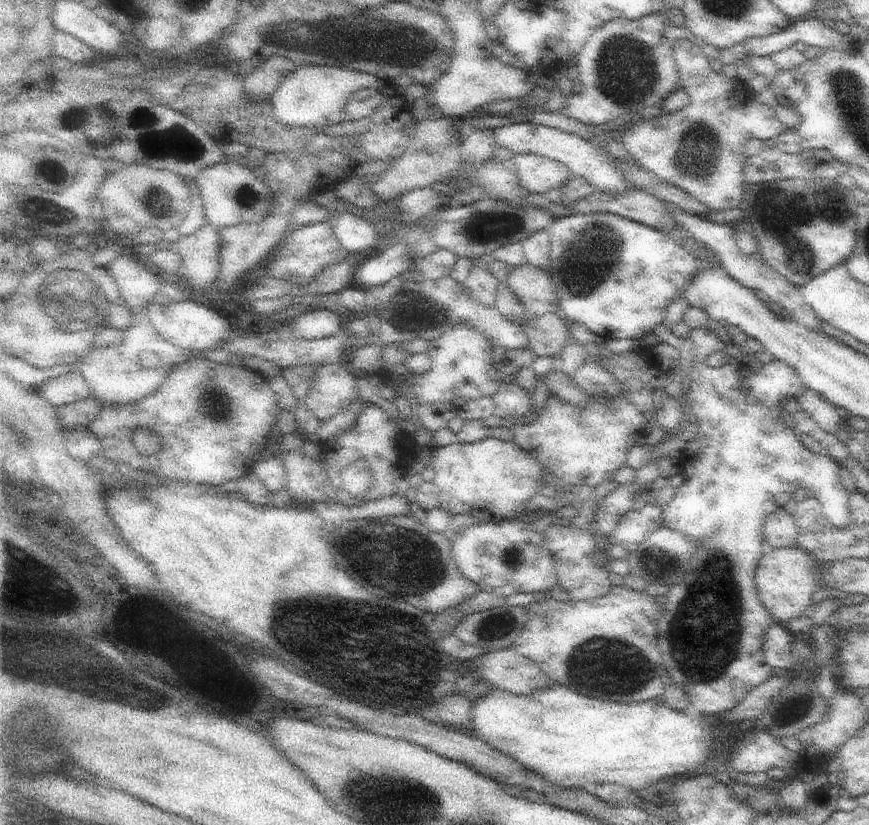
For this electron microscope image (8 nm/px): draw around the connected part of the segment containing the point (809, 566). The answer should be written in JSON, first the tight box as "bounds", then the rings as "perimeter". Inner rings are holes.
{"bounds":[755,547,827,625],"perimeter":[[[799,547],[766,549],[755,574],[755,587],[764,608],[784,625],[803,616],[804,610],[813,604],[816,590],[827,585],[827,578],[820,573],[820,566],[824,564]]]}

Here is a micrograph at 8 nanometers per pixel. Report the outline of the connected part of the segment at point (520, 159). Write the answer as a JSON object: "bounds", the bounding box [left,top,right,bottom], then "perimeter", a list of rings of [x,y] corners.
{"bounds":[513,153,573,194],"perimeter":[[[520,153],[513,159],[516,176],[529,193],[545,194],[552,188],[561,188],[573,178],[566,164],[536,153]]]}

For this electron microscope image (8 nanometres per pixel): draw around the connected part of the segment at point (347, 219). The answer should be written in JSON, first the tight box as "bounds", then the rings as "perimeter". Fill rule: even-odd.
{"bounds":[332,210,378,254],"perimeter":[[[344,210],[336,218],[332,230],[340,244],[349,254],[358,254],[368,248],[377,248],[378,232],[375,226],[354,213],[354,210]]]}

